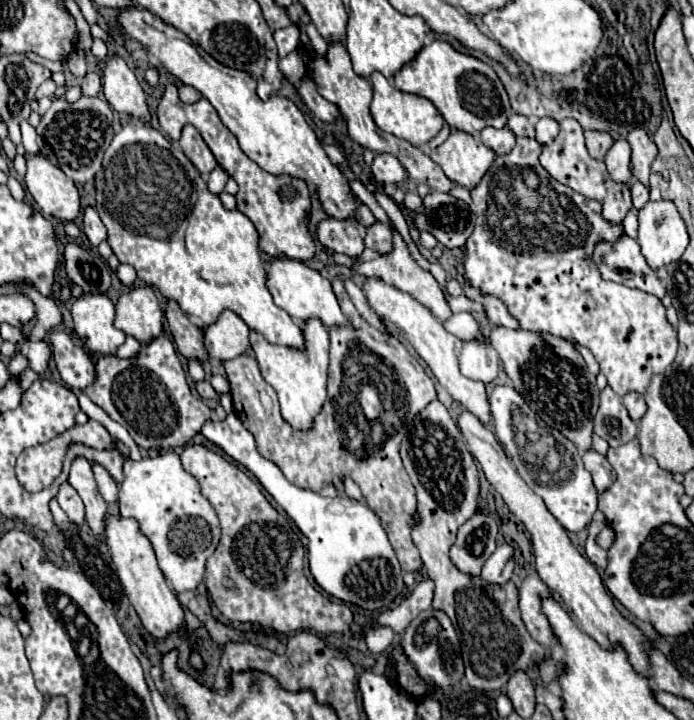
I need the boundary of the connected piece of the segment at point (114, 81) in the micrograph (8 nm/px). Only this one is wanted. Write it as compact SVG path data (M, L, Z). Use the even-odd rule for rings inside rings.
M118 56L100 64L104 96L116 112L134 116L140 122L150 122L146 94L136 80L136 74Z

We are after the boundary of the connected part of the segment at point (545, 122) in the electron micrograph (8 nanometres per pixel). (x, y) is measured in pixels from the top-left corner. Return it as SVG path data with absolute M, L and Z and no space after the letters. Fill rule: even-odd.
M544 116L544 118L540 118L540 120L536 122L536 140L538 140L540 144L552 142L552 140L556 138L556 134L558 134L558 122L556 122L554 118Z

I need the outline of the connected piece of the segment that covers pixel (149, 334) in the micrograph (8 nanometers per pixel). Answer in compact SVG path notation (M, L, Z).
M134 286L116 302L114 326L134 336L138 342L150 342L162 334L162 308L150 286Z

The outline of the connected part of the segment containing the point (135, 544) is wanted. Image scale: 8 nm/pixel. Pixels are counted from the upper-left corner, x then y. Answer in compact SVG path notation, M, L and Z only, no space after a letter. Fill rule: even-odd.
M106 514L104 522L106 522L104 524L106 546L110 548L112 562L116 564L118 578L120 578L132 606L136 608L144 630L158 636L158 638L164 638L168 632L172 632L176 628L184 628L184 614L182 614L182 608L178 604L178 598L174 596L172 588L168 586L162 570L158 568L152 544L142 534L136 518Z

